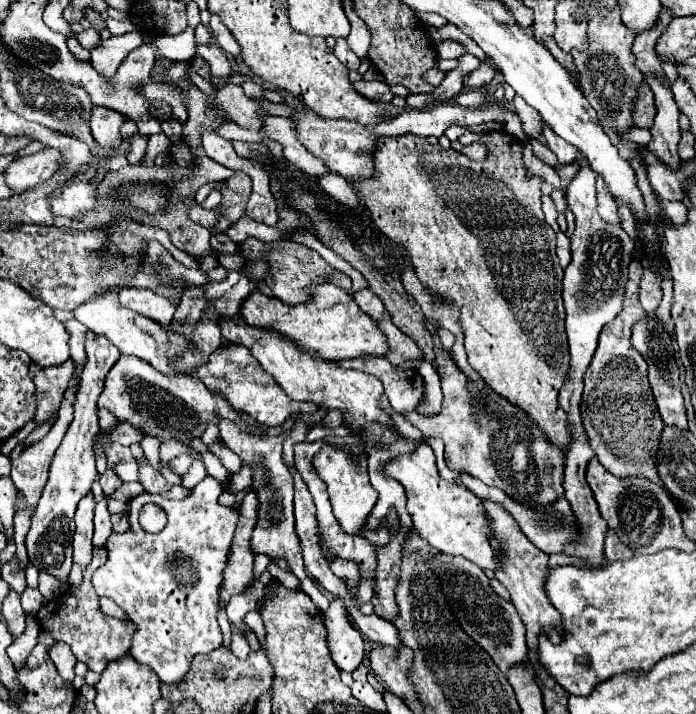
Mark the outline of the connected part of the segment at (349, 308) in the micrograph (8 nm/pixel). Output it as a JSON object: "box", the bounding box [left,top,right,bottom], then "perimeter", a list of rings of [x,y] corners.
{"box":[240,284,390,360],"perimeter":[[[318,284],[318,290],[310,294],[310,300],[300,304],[284,304],[276,296],[268,296],[256,290],[244,300],[240,312],[250,326],[276,330],[288,340],[296,342],[302,350],[308,350],[322,358],[350,360],[360,356],[386,356],[390,350],[388,340],[378,324],[360,310],[352,294],[336,284]]]}

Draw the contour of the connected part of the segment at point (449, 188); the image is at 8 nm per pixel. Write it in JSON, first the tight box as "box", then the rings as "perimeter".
{"box":[354,132,570,452],"perimeter":[[[488,132],[488,134],[478,134],[478,140],[484,142],[488,148],[488,158],[484,162],[474,162],[466,154],[456,152],[452,148],[444,150],[444,148],[440,148],[440,144],[432,146],[424,138],[412,136],[412,134],[380,136],[376,140],[376,148],[374,148],[374,176],[354,182],[354,190],[356,190],[358,198],[370,210],[374,224],[392,242],[400,244],[406,250],[422,284],[426,284],[436,296],[450,300],[460,308],[460,326],[466,336],[464,344],[466,344],[466,354],[468,354],[470,366],[484,378],[484,382],[490,386],[490,390],[494,390],[498,396],[506,398],[510,404],[528,412],[528,416],[532,416],[532,420],[536,420],[536,424],[542,428],[542,432],[546,434],[546,438],[552,446],[566,452],[566,448],[570,444],[570,430],[568,430],[566,412],[558,404],[558,392],[564,384],[564,372],[568,372],[568,340],[566,340],[566,332],[564,332],[564,306],[562,306],[562,274],[564,274],[564,270],[556,256],[556,232],[546,224],[544,214],[542,214],[540,196],[542,196],[544,178],[534,176],[530,180],[526,176],[528,168],[522,160],[522,144],[514,136],[510,136],[506,132]]]}

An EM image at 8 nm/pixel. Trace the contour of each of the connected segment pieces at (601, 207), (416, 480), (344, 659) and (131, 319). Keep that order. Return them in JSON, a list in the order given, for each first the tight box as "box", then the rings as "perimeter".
[{"box":[596,178,620,226],"perimeter":[[[600,178],[596,180],[596,188],[598,188],[598,214],[604,216],[606,222],[620,226],[618,216],[616,216],[618,204],[616,204],[616,200],[612,200],[612,192],[608,192],[608,188],[604,188],[604,182]]]},{"box":[386,444,496,572],"perimeter":[[[420,444],[410,456],[398,456],[386,464],[386,474],[398,480],[408,496],[408,512],[414,518],[414,528],[440,552],[464,556],[482,570],[496,572],[496,550],[490,546],[492,528],[482,502],[462,486],[440,478],[434,452],[428,444]]]},{"box":[324,598,364,672],"perimeter":[[[334,598],[330,602],[330,608],[324,612],[324,626],[328,630],[328,646],[336,666],[352,672],[364,658],[364,640],[362,634],[348,622],[342,600]]]},{"box":[74,288,188,374],"perimeter":[[[114,288],[108,294],[82,304],[80,308],[74,310],[76,320],[82,322],[94,334],[100,334],[106,340],[110,340],[120,350],[120,354],[130,354],[130,356],[142,358],[144,362],[152,364],[156,370],[160,370],[164,374],[170,374],[172,368],[174,368],[172,366],[174,360],[184,354],[184,348],[188,348],[186,338],[180,336],[180,334],[168,332],[160,324],[156,324],[156,322],[152,322],[152,320],[148,320],[148,318],[132,312],[132,310],[120,308],[118,306],[118,293],[119,289]]]}]

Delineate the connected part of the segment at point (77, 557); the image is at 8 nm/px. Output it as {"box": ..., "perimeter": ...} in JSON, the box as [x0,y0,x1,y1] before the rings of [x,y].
{"box":[68,494,94,586],"perimeter":[[[88,494],[88,496],[84,496],[84,500],[80,500],[80,506],[74,516],[74,522],[76,522],[76,532],[74,532],[74,542],[72,542],[74,564],[72,564],[72,570],[68,576],[68,582],[72,586],[80,586],[82,572],[92,560],[92,550],[94,550],[94,546],[92,546],[92,530],[94,530],[92,516],[94,516],[94,498],[92,498],[92,494]]]}

